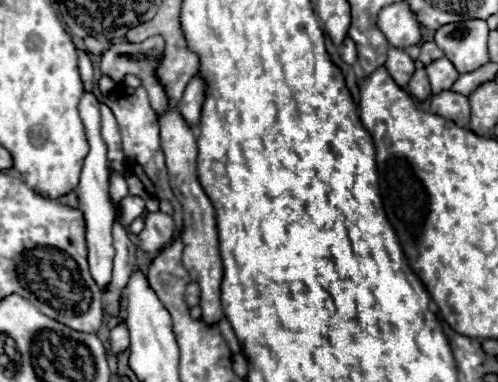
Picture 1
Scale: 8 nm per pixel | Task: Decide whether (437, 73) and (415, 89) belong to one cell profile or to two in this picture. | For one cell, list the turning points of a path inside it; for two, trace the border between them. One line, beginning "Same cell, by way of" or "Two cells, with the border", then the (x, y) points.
Two cells, with the border (425, 69), (433, 94)

